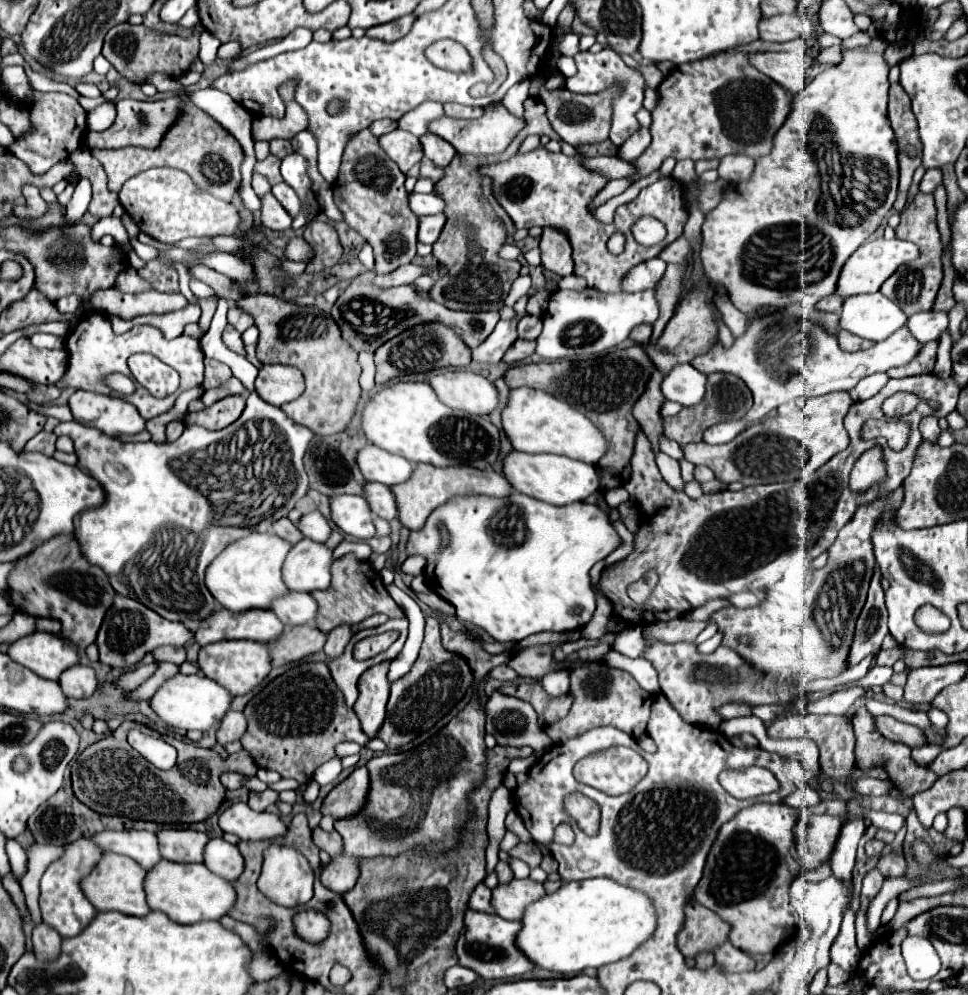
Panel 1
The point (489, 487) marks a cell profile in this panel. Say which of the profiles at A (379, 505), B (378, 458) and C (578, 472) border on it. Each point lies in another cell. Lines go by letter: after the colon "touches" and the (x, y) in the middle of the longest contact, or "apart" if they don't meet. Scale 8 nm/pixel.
A: touches (395, 500)
B: touches (405, 479)
C: touches (506, 479)

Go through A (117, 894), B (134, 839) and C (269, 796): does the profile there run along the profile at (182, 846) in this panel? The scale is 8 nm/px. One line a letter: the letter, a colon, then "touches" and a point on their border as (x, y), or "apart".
A: apart
B: touches (158, 847)
C: apart

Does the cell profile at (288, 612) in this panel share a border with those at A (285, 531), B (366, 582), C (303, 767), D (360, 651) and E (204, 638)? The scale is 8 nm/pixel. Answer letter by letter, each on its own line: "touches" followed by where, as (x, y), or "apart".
A: apart
B: touches (317, 606)
C: apart
D: apart
E: touches (277, 617)

